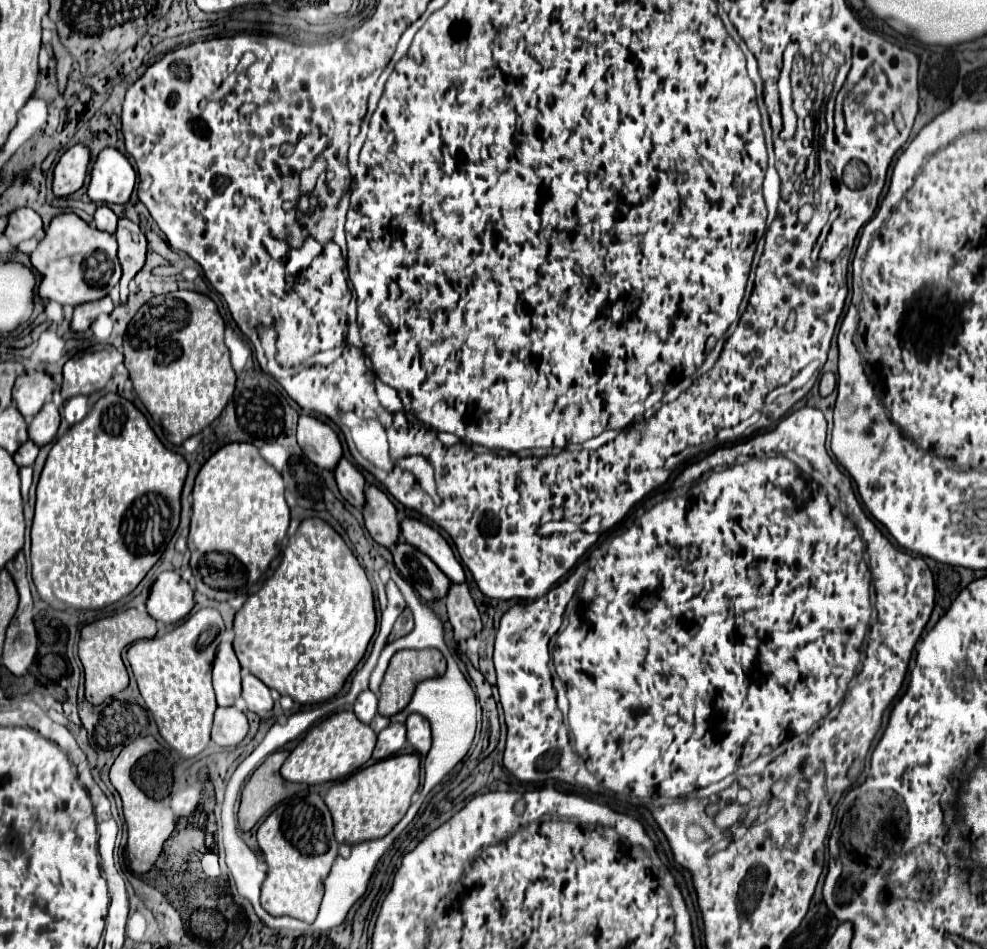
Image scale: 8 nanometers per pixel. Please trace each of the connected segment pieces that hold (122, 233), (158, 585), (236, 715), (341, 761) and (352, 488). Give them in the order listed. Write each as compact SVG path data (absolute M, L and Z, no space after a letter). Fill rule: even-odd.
M127 218L119 220L115 238L119 242L119 262L123 268L121 276L121 292L127 294L129 282L135 278L135 274L143 268L145 264L145 254L147 254L147 238L141 232L137 224L133 224Z
M161 572L151 586L147 598L147 612L151 618L163 624L175 624L183 620L193 608L193 590L179 576L179 572Z
M229 706L229 708L217 708L215 722L211 730L211 740L217 746L237 746L247 736L249 724L241 710Z
M337 712L315 724L289 754L285 764L281 766L281 776L289 782L303 784L323 784L351 776L357 772L373 752L377 742L377 734L363 722L355 718L353 712Z
M345 458L339 462L339 466L335 468L335 480L339 486L341 496L355 508L363 510L363 502L367 502L365 498L365 490L367 490L367 482L363 478L363 474Z

